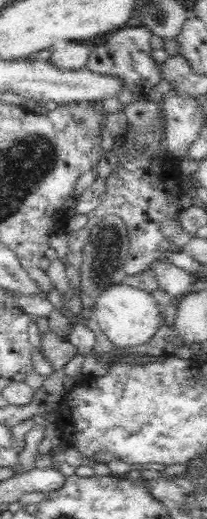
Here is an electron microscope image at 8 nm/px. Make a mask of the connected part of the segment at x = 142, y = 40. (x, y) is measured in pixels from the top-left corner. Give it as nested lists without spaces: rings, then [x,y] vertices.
[[[123,26],[95,40],[95,50],[89,53],[86,66],[90,71],[100,75],[116,75],[125,80],[125,91],[118,99],[126,106],[142,99],[142,96],[148,96],[151,89],[163,79],[162,66],[150,54],[153,49],[152,37],[154,34],[148,26]]]

